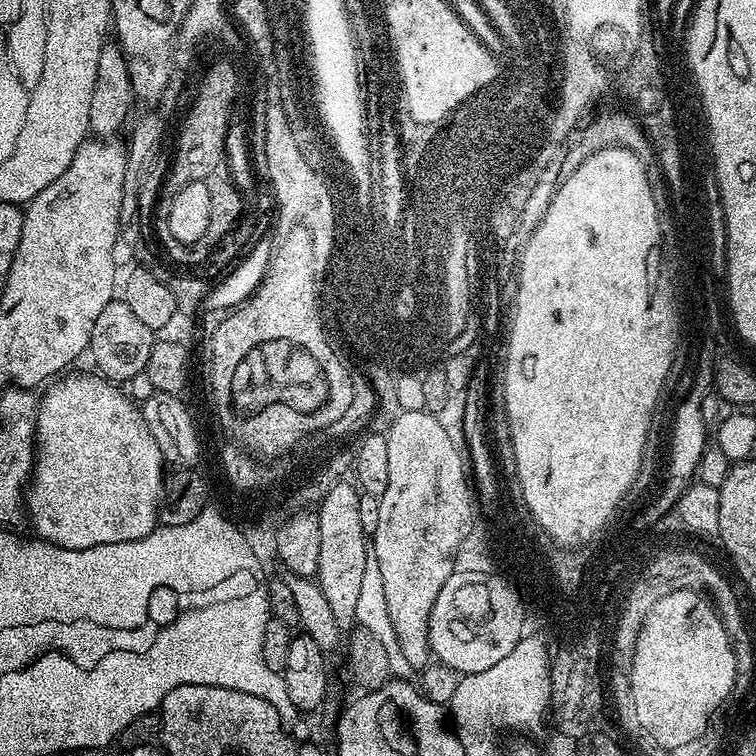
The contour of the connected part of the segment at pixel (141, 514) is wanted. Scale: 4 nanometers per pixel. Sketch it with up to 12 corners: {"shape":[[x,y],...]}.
{"shape":[[64,374],[26,512],[86,550],[158,526],[166,461],[127,391]]}

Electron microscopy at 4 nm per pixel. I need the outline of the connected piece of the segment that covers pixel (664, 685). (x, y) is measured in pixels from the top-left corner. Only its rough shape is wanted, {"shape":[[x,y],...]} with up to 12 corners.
{"shape":[[699,591],[655,606],[634,711],[694,738],[732,684],[732,639]]}

